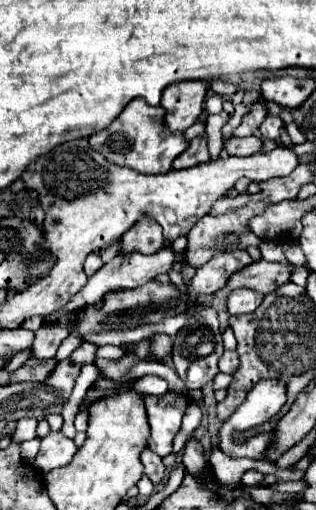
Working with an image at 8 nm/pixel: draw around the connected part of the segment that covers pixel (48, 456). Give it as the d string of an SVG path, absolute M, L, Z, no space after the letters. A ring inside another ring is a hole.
M50 432L40 442L40 452L38 452L36 460L34 460L34 468L40 474L46 474L48 470L66 466L74 458L76 450L78 448L72 442L72 438L68 438L62 432Z

